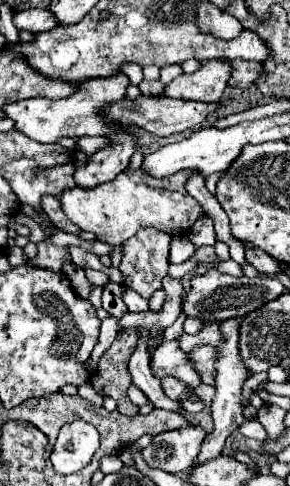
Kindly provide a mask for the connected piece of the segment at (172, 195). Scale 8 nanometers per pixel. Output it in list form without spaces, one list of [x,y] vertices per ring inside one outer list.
[[[142,169],[138,171],[124,171],[114,177],[110,183],[102,183],[94,189],[74,187],[60,195],[62,209],[66,217],[78,225],[82,231],[92,231],[100,241],[110,245],[122,245],[140,227],[154,227],[164,231],[172,237],[184,235],[202,215],[202,207],[194,197],[190,197],[184,189],[184,181],[190,177],[192,171],[178,171],[168,179],[150,179]]]

